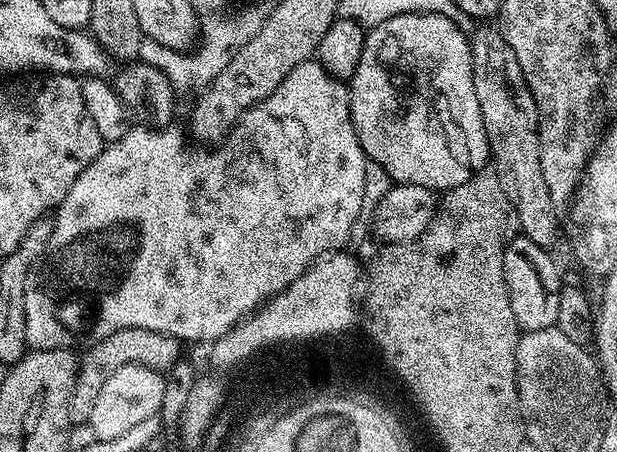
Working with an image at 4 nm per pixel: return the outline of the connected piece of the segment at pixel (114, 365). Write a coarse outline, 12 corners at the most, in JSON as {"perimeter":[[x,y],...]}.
{"perimeter":[[122,329],[78,363],[73,423],[88,421],[110,373],[141,363],[167,373],[181,340]]}

